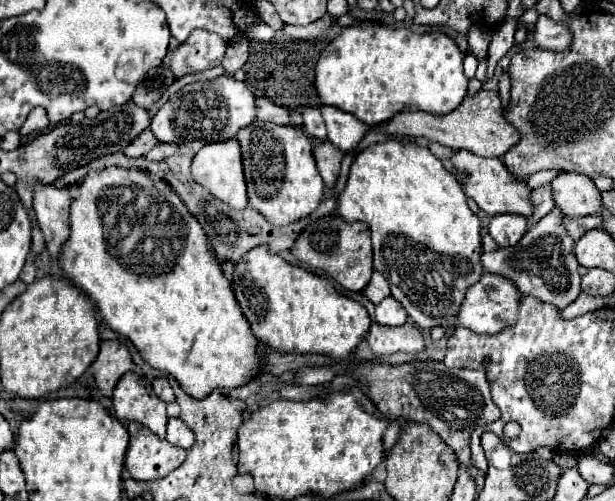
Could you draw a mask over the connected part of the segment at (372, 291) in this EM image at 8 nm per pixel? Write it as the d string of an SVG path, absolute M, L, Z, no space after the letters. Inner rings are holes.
M374 271L368 287L364 289L364 295L366 295L374 305L378 305L382 299L390 297L390 287L388 287L388 281L382 277L382 273L376 273L376 271Z

